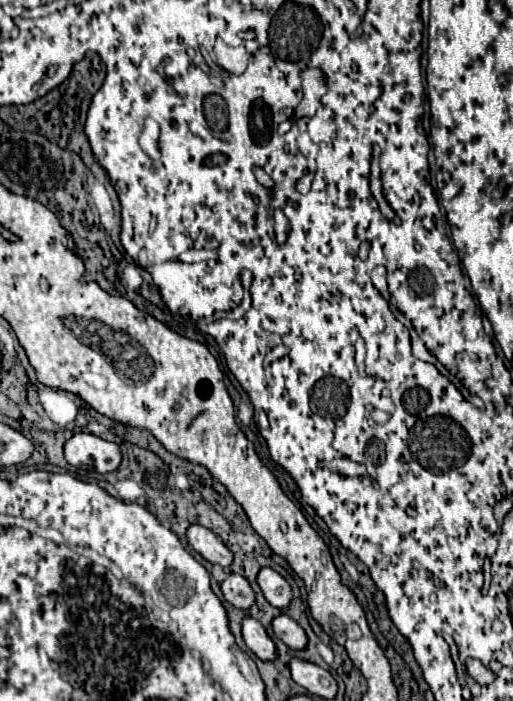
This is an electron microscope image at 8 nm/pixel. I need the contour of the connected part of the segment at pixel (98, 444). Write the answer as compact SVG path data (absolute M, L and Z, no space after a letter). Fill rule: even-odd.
M86 432L72 436L64 444L64 456L72 466L92 466L98 472L114 472L122 464L118 444Z

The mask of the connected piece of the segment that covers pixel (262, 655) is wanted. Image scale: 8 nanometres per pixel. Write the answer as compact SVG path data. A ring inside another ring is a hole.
M244 618L242 620L242 634L244 634L244 642L246 646L264 662L274 662L278 658L278 650L276 644L272 642L272 638L268 636L266 628L254 620L254 618Z

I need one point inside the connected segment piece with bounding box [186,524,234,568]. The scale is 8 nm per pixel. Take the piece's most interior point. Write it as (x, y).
(205, 542)

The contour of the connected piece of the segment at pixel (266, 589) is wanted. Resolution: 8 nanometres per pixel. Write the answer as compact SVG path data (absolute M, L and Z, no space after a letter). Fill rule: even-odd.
M262 568L260 570L260 576L258 576L258 584L266 596L266 600L280 608L280 610L286 610L294 598L292 594L292 588L290 584L272 568Z

